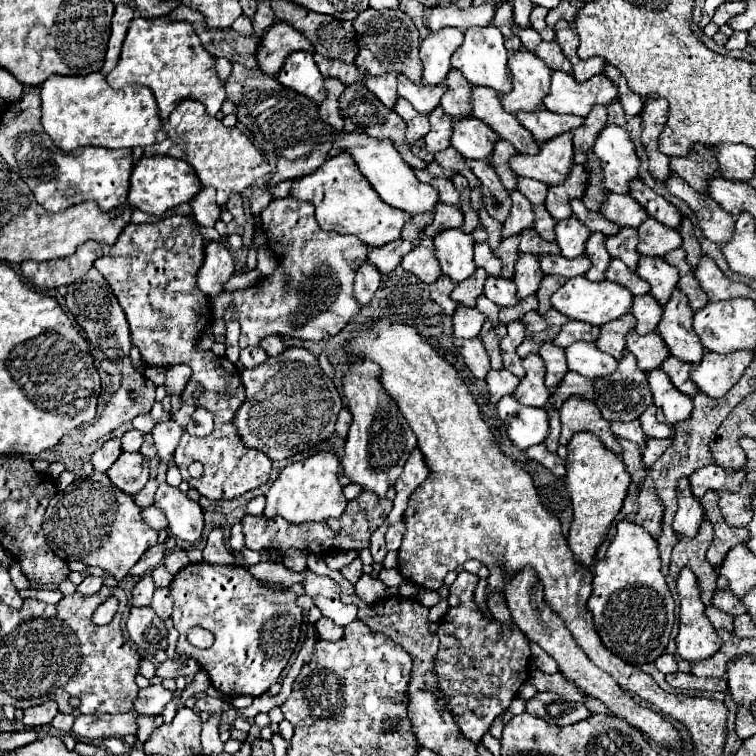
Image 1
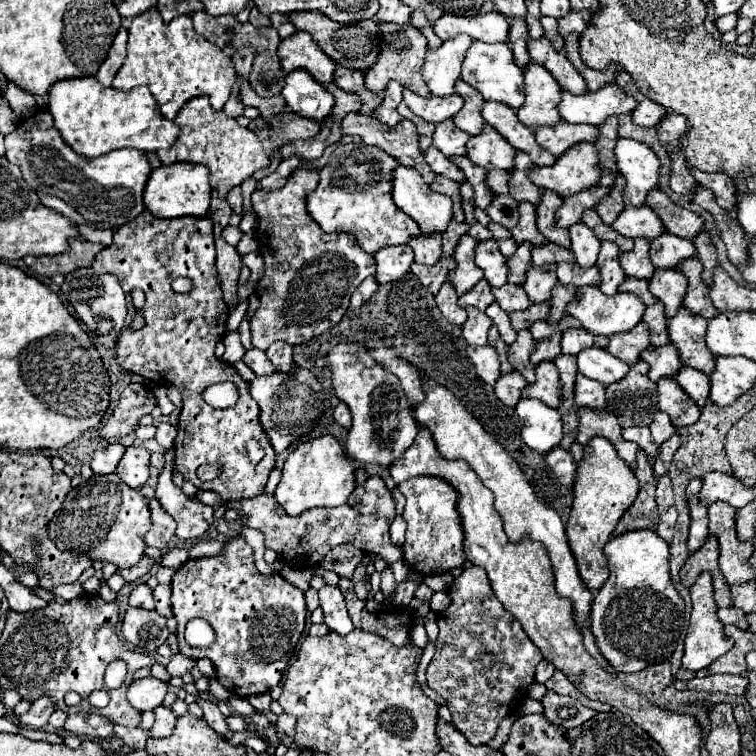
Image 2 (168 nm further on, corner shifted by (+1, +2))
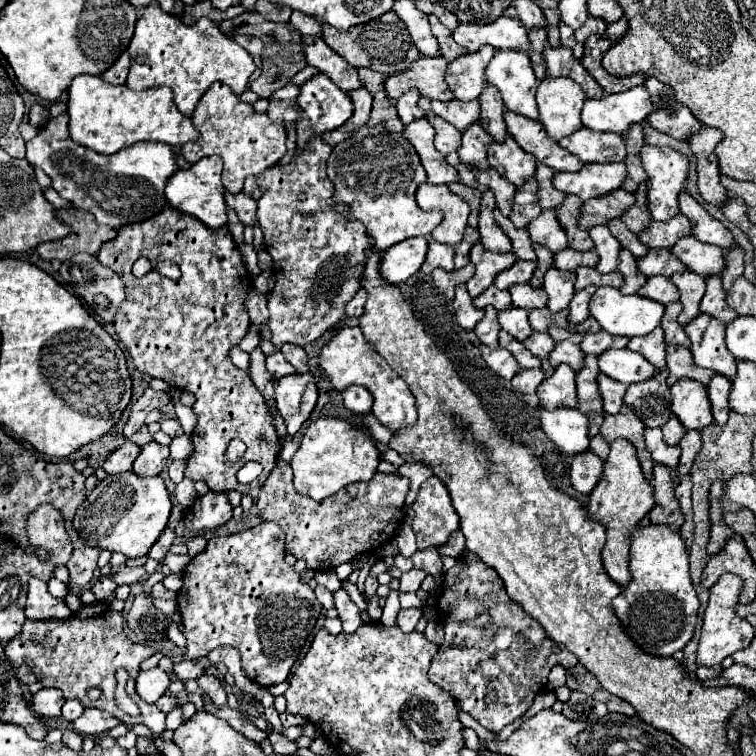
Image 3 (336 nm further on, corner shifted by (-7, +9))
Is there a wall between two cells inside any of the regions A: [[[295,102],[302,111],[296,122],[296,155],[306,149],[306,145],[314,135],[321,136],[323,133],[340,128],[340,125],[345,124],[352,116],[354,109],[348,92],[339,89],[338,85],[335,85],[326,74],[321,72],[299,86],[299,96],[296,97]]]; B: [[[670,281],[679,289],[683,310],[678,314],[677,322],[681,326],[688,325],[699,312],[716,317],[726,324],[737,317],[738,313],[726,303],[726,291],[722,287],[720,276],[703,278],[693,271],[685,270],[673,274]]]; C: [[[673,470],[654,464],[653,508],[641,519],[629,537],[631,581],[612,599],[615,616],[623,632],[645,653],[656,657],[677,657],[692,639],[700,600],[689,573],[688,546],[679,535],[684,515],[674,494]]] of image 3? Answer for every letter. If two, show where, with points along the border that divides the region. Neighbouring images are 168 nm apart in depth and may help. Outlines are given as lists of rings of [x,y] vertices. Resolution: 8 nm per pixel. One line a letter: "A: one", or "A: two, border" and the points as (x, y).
A: one
B: two, border (705, 278), (705, 290), (699, 302), (700, 311)
C: two, border (638, 527), (649, 524), (665, 524), (677, 530)

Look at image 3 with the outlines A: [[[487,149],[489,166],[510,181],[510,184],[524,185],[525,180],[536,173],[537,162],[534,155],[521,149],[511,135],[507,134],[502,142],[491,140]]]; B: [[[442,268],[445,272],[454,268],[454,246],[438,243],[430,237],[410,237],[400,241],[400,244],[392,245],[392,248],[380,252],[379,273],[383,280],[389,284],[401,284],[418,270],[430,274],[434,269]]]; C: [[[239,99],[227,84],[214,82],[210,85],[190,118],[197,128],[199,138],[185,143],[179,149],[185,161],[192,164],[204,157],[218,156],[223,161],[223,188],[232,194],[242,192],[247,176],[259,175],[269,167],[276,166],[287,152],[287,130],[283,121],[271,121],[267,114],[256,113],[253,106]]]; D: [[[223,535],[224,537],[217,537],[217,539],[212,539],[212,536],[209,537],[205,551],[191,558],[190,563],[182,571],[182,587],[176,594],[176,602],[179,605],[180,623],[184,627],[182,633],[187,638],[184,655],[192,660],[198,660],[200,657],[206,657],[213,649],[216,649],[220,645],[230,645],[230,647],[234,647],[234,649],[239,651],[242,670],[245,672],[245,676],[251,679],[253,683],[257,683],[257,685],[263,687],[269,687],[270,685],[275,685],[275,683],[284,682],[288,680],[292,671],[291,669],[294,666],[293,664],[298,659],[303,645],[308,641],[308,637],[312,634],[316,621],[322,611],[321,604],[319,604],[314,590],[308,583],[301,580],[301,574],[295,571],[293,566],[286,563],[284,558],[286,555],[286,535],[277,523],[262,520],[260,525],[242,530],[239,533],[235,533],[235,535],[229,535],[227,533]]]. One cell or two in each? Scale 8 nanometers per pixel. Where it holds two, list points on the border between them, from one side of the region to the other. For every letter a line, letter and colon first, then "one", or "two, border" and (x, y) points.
A: one
B: two, border (428, 237), (427, 250), (420, 269)
C: one
D: one

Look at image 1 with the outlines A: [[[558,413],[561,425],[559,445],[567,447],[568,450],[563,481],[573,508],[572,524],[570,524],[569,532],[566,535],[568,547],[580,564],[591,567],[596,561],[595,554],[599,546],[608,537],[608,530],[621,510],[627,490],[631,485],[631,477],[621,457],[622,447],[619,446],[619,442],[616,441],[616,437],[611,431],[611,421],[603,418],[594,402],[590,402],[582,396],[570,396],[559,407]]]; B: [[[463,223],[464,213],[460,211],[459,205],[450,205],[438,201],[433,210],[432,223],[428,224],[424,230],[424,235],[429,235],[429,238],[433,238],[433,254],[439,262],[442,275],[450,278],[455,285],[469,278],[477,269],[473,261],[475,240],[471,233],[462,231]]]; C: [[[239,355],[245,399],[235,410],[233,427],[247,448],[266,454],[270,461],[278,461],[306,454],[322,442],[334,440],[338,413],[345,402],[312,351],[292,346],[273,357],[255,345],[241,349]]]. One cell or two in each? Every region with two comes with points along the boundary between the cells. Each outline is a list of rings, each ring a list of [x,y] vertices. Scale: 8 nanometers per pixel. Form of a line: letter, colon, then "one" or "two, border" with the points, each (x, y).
A: two, border (567, 446), (570, 438), (577, 431), (584, 430), (593, 433), (605, 447), (620, 455)
B: two, border (460, 229), (458, 227), (442, 229), (433, 238)
C: two, border (267, 355), (263, 361), (253, 367), (240, 368)

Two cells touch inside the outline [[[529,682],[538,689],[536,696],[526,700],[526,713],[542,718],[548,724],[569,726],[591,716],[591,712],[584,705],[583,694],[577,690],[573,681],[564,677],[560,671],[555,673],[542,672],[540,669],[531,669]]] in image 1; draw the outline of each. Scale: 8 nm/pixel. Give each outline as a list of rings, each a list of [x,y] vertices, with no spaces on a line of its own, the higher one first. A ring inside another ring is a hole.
[[[531,669],[529,682],[538,689],[537,692],[552,692],[559,694],[564,700],[584,703],[583,694],[577,690],[573,681],[564,677],[560,671],[555,673],[542,672],[540,669]]]
[[[537,692],[534,698],[526,700],[526,713],[542,718],[542,720],[548,722],[548,724],[558,726],[569,726],[591,716],[591,712],[586,709],[584,703],[564,700],[559,694],[554,694],[552,692]]]

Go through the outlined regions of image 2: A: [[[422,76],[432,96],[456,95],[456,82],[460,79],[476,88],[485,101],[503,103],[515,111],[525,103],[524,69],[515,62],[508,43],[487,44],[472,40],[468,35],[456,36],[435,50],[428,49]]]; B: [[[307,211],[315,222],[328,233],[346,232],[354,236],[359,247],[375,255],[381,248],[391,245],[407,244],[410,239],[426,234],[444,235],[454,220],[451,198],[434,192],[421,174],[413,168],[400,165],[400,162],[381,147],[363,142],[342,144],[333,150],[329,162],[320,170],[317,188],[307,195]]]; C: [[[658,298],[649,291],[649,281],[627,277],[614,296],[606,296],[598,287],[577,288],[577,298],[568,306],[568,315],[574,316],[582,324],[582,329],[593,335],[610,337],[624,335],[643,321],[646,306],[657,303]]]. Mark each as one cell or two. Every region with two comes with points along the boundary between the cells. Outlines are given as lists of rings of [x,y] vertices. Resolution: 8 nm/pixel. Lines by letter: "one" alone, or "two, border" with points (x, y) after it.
A: two, border (474, 40), (461, 64), (460, 79)
B: two, border (400, 165), (392, 171), (392, 200), (415, 222), (422, 233)
C: two, border (619, 291), (635, 294), (646, 305)

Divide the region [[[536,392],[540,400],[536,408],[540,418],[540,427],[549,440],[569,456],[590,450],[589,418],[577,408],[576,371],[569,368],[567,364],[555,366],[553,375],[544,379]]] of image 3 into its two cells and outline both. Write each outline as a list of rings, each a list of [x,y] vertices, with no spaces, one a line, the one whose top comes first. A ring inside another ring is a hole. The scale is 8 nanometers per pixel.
[[[567,364],[555,366],[553,375],[544,379],[536,392],[540,405],[545,409],[552,410],[561,406],[578,407],[576,371]]]
[[[539,404],[536,410],[541,430],[562,452],[572,456],[590,450],[589,418],[577,407],[561,406],[550,410]]]

